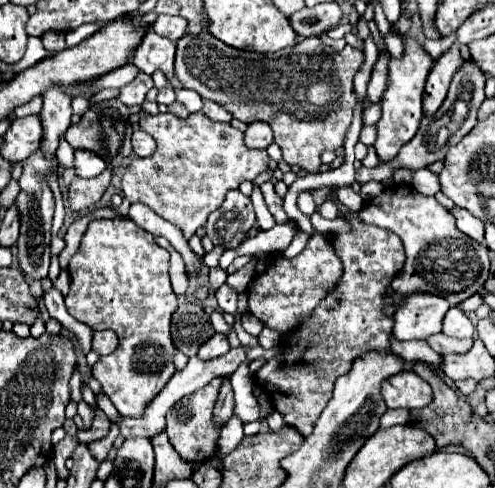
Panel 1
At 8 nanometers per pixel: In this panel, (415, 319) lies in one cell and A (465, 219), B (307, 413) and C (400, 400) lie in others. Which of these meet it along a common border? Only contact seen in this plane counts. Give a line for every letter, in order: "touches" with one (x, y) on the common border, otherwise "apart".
A: apart
B: touches (393, 324)
C: apart

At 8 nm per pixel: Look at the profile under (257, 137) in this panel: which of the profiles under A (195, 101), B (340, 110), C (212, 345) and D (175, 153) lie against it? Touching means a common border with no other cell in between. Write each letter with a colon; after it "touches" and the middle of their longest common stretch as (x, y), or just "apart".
A: apart
B: touches (268, 124)
C: apart
D: touches (248, 146)

